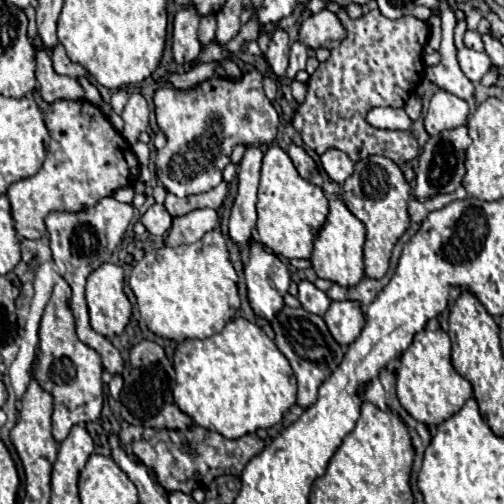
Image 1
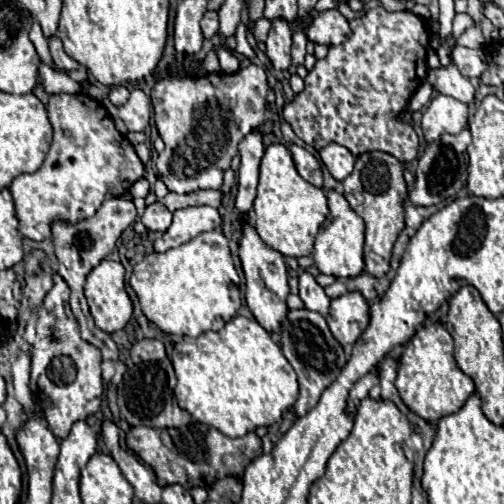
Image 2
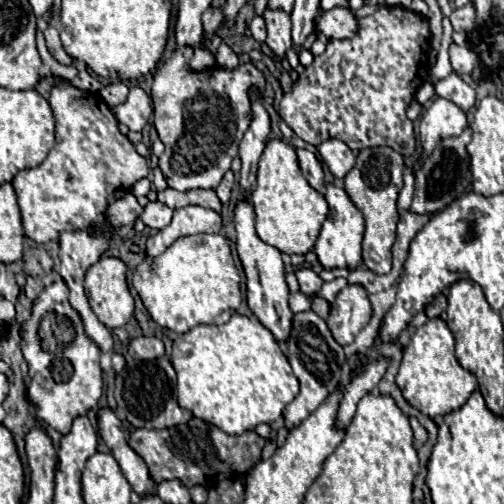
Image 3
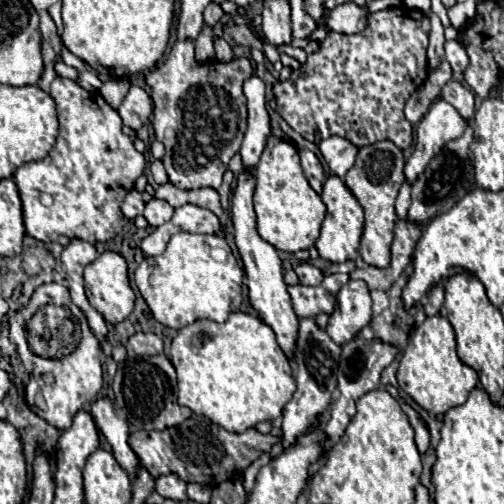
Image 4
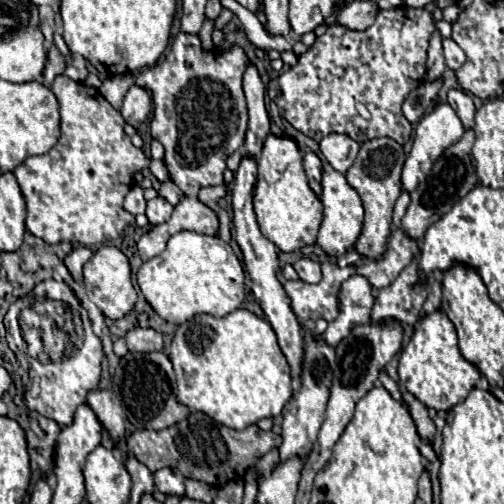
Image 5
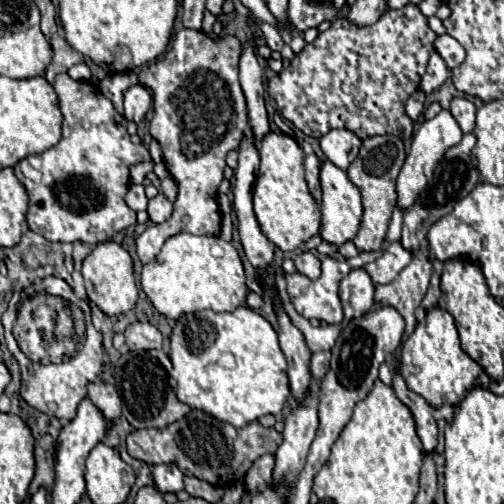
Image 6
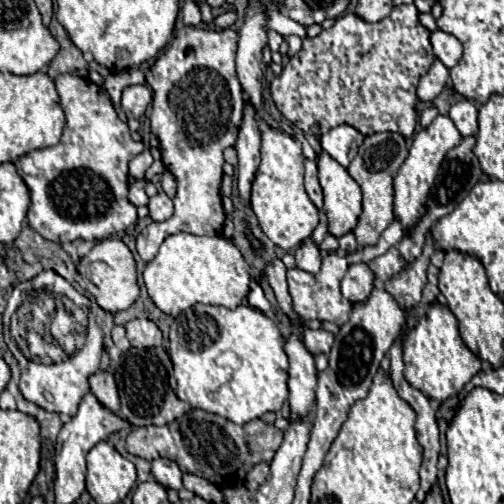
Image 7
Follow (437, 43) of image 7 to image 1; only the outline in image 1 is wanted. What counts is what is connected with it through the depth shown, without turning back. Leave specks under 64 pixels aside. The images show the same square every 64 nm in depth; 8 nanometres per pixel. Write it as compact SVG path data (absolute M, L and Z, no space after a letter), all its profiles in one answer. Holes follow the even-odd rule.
M460 48L458 50L458 64L460 64L462 72L472 82L480 82L480 78L490 68L490 58L488 58L486 52L476 52L476 50L470 50L470 48Z

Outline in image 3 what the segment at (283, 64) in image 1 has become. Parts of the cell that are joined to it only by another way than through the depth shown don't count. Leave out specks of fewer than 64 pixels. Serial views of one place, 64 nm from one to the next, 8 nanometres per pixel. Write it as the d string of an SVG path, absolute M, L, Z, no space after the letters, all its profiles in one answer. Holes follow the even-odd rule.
M266 8L262 14L264 22L266 22L266 44L274 50L274 54L278 56L278 60L288 66L286 60L286 52L292 48L292 38L290 38L290 14L284 10L272 10Z

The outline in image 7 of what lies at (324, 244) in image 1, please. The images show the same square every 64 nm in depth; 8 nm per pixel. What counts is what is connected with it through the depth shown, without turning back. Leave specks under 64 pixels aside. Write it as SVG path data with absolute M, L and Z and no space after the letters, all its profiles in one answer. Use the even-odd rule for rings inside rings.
M322 152L316 164L320 186L324 190L324 212L330 222L330 234L340 238L342 234L354 230L362 212L360 186L330 154Z

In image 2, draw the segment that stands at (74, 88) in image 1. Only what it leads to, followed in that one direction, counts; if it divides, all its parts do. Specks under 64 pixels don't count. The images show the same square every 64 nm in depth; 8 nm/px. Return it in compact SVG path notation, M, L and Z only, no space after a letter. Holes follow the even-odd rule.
M40 66L40 74L42 74L42 84L46 88L48 94L56 94L56 92L80 92L80 84L74 82L70 76L56 72L48 66Z

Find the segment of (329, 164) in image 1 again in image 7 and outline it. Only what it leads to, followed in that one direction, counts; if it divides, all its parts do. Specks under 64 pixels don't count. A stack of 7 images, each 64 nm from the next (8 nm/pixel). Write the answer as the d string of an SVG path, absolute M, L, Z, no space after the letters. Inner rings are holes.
M342 124L322 136L322 148L324 152L328 152L334 160L338 160L346 168L352 162L352 158L356 156L362 140L364 136L356 128Z

